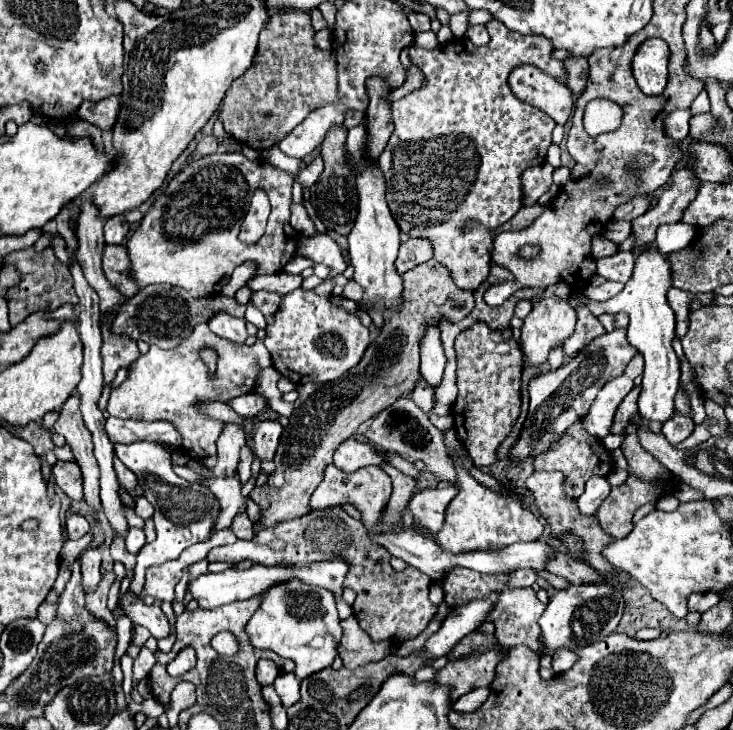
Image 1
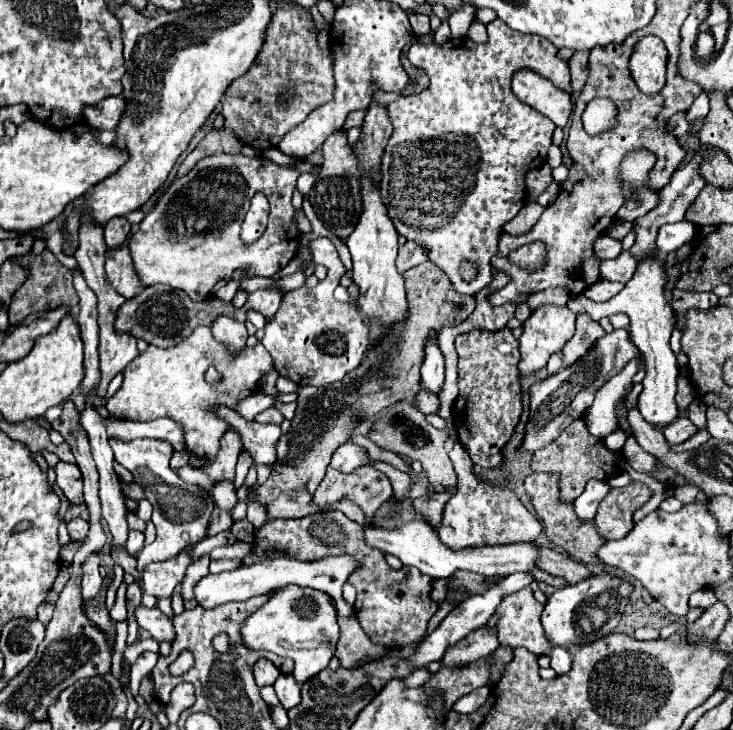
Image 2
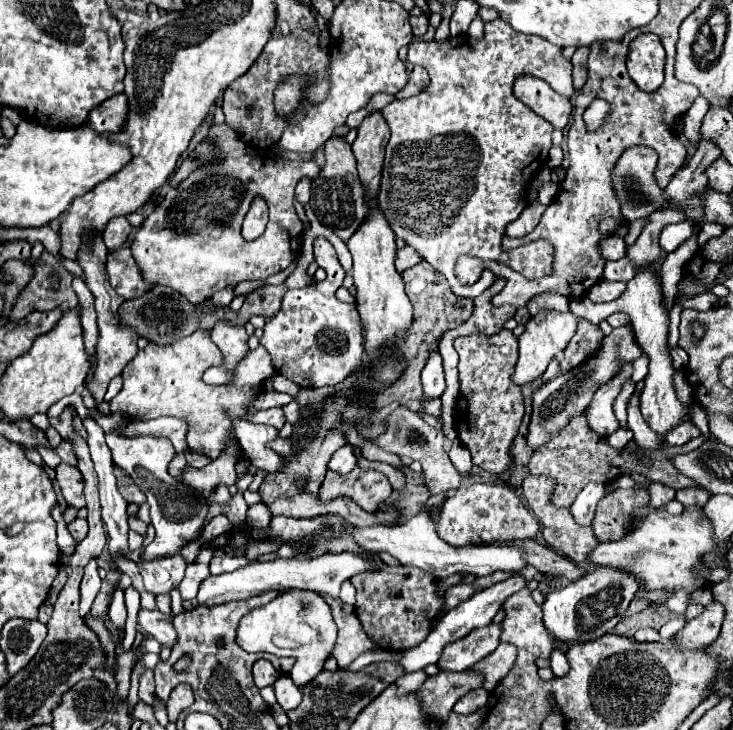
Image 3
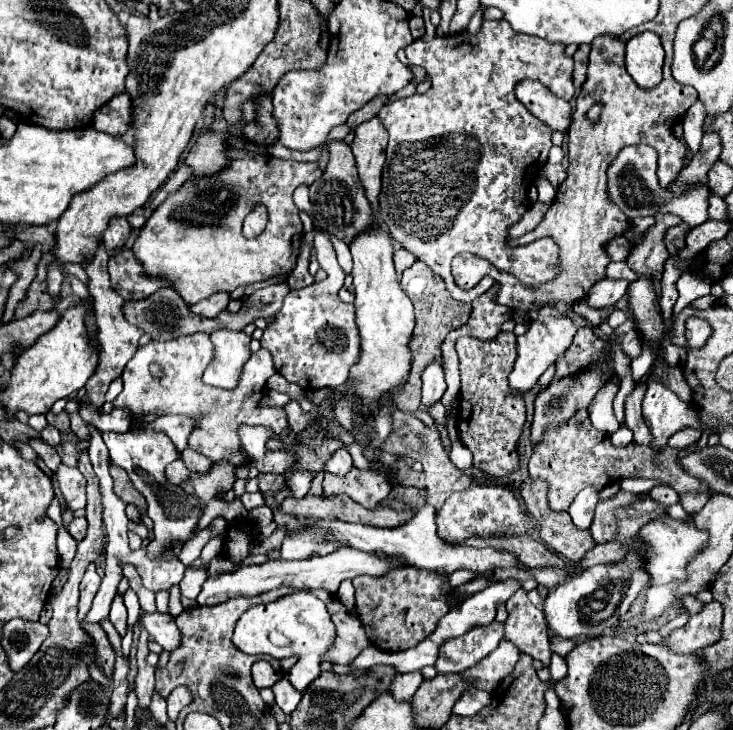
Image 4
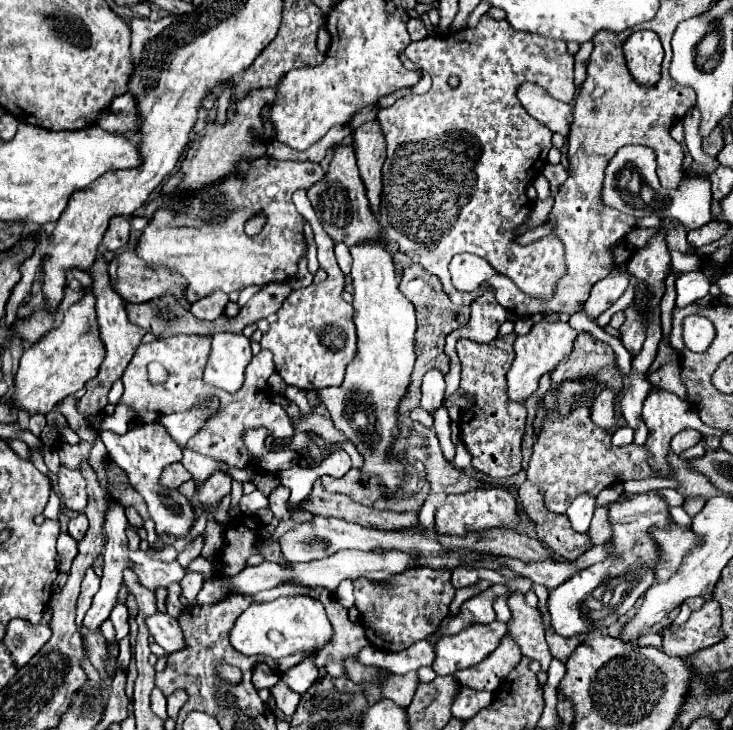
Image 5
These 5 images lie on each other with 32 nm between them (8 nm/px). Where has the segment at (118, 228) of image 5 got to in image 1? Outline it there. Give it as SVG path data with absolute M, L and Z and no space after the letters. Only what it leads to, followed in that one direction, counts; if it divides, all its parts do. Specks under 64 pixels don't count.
M110 216L104 220L104 236L108 244L122 244L128 234L130 224L124 220L124 216Z

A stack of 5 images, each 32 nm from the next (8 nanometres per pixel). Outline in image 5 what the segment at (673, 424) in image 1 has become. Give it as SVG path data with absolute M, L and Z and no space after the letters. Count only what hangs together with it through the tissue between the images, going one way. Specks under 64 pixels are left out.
M682 430L682 432L678 432L672 438L670 447L676 454L680 454L682 450L696 445L700 441L700 438L702 438L702 434L698 430Z

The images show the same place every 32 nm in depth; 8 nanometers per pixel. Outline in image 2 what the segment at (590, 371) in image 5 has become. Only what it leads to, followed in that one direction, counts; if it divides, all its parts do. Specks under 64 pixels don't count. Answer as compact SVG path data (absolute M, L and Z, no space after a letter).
M582 312L576 322L576 334L562 348L564 366L576 362L600 336L604 336L604 328L594 322L586 312Z

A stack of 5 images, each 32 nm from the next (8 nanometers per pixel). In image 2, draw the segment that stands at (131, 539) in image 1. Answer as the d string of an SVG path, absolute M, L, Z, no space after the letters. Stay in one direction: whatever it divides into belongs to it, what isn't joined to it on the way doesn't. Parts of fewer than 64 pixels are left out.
M130 530L128 540L126 540L126 550L128 550L130 554L136 554L136 552L140 552L142 546L144 546L144 532L140 532L140 530Z

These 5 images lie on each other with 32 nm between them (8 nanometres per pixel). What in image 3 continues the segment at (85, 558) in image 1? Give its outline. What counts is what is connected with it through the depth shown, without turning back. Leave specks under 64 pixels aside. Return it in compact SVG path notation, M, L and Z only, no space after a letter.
M98 558L90 560L84 568L84 578L80 584L80 592L82 592L82 600L80 600L80 616L86 616L90 612L90 606L96 598L96 594L100 592L102 586L102 578L98 574Z

